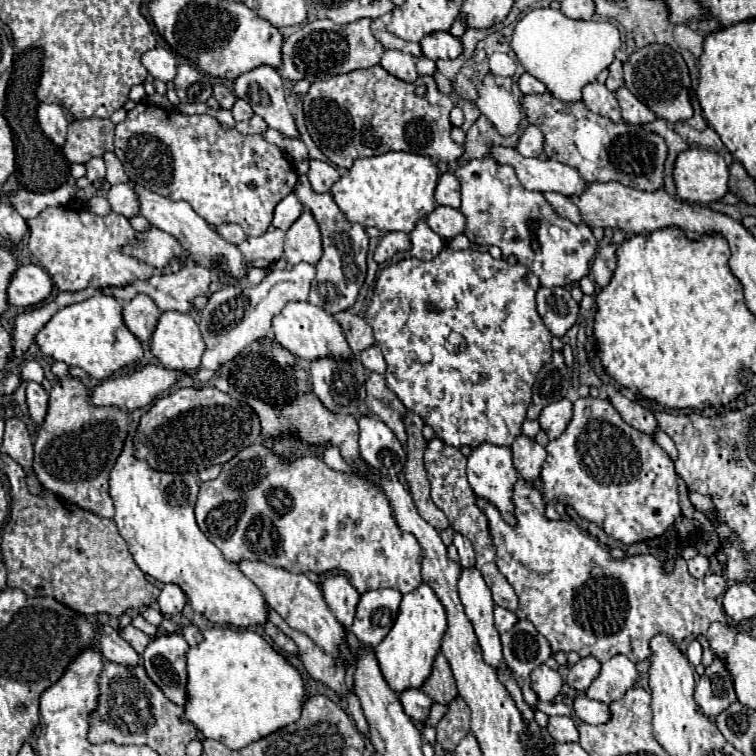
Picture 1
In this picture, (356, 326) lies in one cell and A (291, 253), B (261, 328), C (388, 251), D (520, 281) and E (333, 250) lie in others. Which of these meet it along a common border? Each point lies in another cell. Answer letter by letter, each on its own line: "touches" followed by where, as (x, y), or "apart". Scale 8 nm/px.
A: apart
B: apart
C: apart
D: touches (370, 326)
E: touches (340, 310)

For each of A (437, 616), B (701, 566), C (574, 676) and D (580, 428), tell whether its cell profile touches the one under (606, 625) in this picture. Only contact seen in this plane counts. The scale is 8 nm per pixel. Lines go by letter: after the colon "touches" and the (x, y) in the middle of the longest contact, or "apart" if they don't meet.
A: apart
B: touches (692, 575)
C: touches (594, 658)
D: touches (543, 493)

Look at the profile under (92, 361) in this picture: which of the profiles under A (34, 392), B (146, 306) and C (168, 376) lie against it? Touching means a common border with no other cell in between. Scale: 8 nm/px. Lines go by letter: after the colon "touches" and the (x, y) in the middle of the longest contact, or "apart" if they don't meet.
A: apart
B: touches (128, 327)
C: touches (111, 376)

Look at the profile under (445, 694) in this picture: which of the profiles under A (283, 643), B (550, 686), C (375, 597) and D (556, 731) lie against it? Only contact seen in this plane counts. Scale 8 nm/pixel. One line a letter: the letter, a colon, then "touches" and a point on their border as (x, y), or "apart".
A: apart
B: apart
C: apart
D: apart

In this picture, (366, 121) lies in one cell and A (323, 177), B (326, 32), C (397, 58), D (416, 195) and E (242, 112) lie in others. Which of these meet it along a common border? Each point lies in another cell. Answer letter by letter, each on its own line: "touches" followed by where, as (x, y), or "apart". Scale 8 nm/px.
A: touches (337, 166)
B: touches (345, 72)
C: touches (396, 76)
D: touches (390, 151)
E: apart

